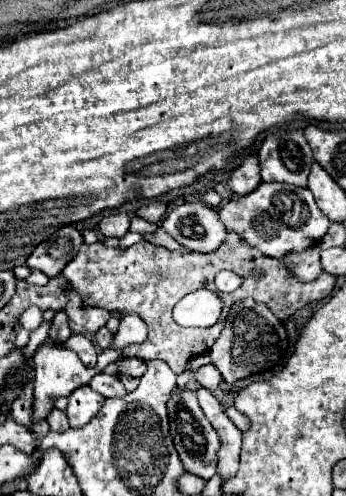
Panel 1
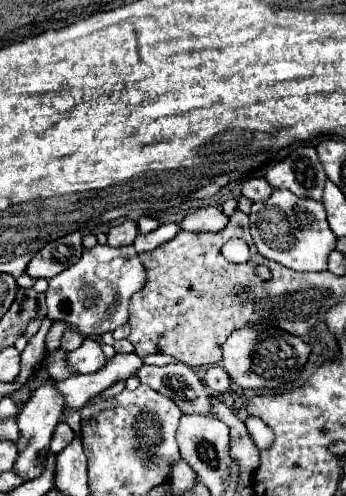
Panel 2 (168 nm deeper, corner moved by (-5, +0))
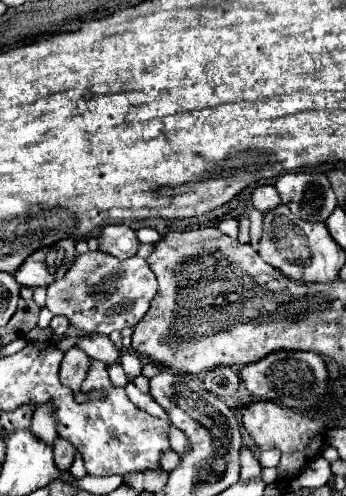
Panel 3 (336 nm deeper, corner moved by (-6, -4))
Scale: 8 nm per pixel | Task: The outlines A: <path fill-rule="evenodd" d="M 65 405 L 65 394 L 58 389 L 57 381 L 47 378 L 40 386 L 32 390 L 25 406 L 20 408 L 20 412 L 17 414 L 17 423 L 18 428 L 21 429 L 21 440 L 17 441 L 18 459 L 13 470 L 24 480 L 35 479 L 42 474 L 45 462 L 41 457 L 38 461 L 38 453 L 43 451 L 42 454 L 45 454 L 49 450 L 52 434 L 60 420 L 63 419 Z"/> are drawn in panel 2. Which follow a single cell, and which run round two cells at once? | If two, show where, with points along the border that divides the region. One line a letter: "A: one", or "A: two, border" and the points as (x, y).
A: one

